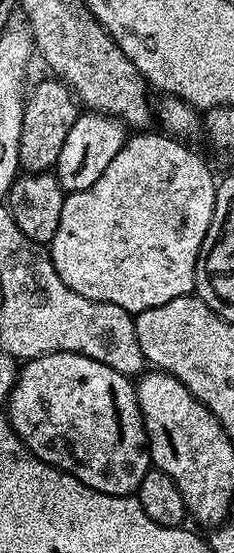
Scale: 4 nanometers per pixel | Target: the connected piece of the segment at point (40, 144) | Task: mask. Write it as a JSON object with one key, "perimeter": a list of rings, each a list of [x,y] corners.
{"perimeter":[[[47,78],[29,93],[24,105],[22,131],[19,135],[19,162],[30,174],[47,172],[55,167],[70,127],[80,115],[80,106],[70,87],[63,81]]]}

